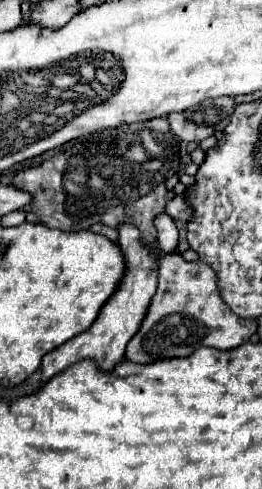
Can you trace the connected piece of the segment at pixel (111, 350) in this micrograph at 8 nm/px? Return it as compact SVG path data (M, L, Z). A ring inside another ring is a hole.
M123 224L117 228L117 232L119 232L117 242L123 250L123 256L127 258L127 270L125 270L123 282L121 282L119 290L111 296L111 302L107 302L101 308L95 324L89 330L85 330L83 334L77 334L75 338L67 340L63 346L59 346L59 348L55 348L43 356L43 362L41 362L43 380L51 380L55 374L63 372L65 368L69 368L81 360L93 360L93 362L97 362L97 366L103 372L111 372L125 358L125 346L135 336L135 332L139 330L139 326L147 314L147 308L151 304L151 298L155 296L155 290L157 290L157 258L159 256L157 256L155 248L141 242L141 234L139 234L137 226Z

